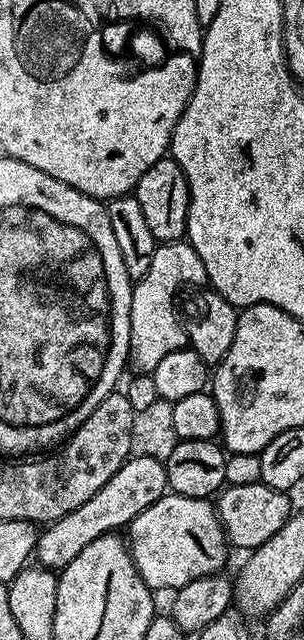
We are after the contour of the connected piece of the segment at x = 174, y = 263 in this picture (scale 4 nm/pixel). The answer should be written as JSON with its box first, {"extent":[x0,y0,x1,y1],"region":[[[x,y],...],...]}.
{"extent":[129,241,207,374],"region":[[[168,241],[159,244],[152,255],[152,263],[148,263],[148,271],[143,277],[137,278],[134,290],[132,291],[132,315],[130,316],[130,359],[129,368],[135,374],[153,374],[154,369],[164,359],[164,355],[172,355],[172,351],[187,348],[186,330],[180,320],[180,313],[174,310],[174,296],[178,293],[178,288],[185,281],[191,281],[194,287],[202,287],[207,284],[204,263],[200,255],[190,245],[189,241]]]}

